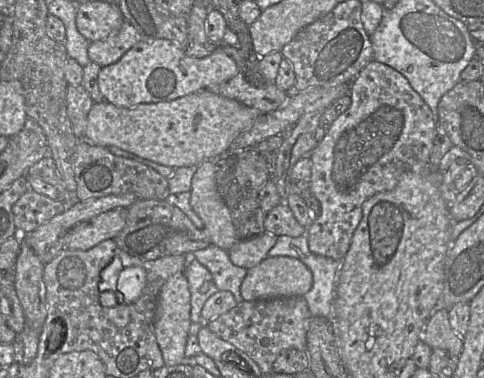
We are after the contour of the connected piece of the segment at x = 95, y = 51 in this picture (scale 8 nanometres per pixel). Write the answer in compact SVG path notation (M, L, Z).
M124 20L120 28L105 39L89 43L88 57L101 67L117 62L134 44L140 41L138 31Z

